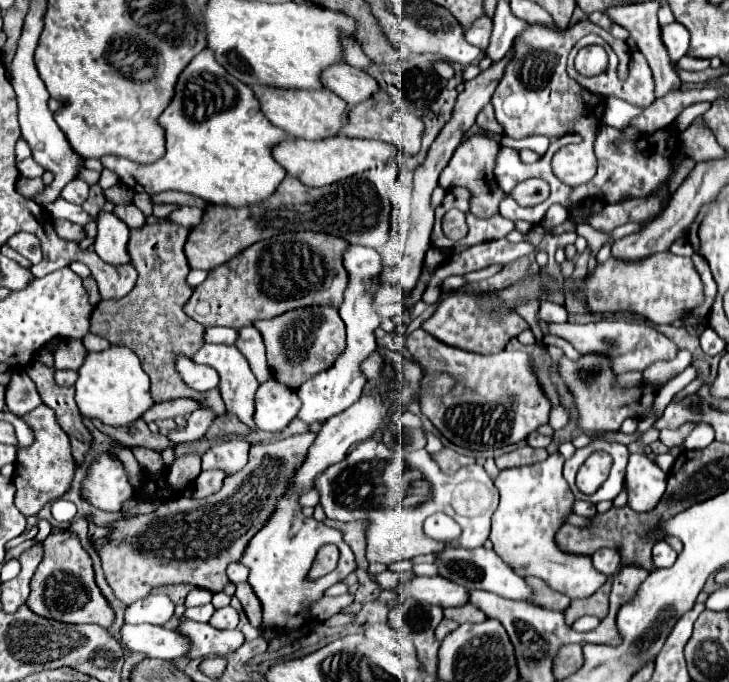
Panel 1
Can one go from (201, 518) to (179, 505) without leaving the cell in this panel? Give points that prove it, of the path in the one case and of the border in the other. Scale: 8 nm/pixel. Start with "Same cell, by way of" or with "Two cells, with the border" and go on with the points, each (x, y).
Same cell, by way of (195, 505)

